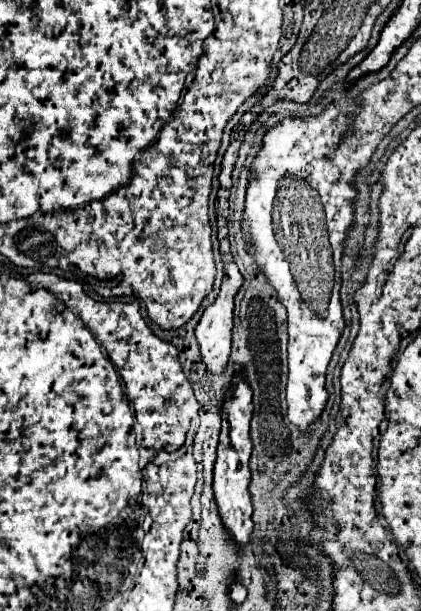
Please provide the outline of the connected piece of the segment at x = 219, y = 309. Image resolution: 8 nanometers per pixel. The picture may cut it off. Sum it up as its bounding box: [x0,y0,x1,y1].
[196,238,244,374]

